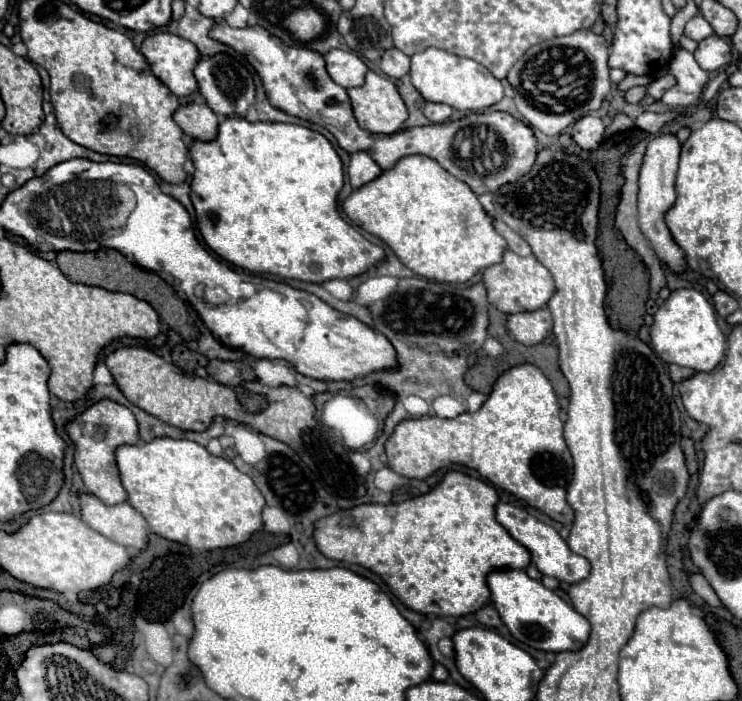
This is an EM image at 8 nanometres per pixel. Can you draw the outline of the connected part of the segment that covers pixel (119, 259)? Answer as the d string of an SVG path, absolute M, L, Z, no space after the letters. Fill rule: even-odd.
M98 250L98 252L60 252L56 256L56 264L62 270L62 274L74 282L74 284L86 284L86 286L98 286L104 290L112 290L112 292L126 292L136 296L138 300L144 300L148 304L152 304L152 308L158 312L160 320L166 322L172 330L190 336L194 334L198 338L198 330L196 326L192 326L188 322L188 310L186 304L178 298L178 294L172 290L170 284L166 284L158 274L148 272L132 262L128 262L120 252L116 250Z

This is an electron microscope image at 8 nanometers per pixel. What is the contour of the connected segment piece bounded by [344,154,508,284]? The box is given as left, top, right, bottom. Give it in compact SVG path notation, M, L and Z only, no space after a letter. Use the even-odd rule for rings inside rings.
M420 154L398 160L392 170L382 172L376 180L354 190L344 200L344 212L356 226L386 242L414 274L436 282L464 284L488 266L500 264L504 252L508 250L506 240L494 228L494 218L486 214L470 186L448 174L436 160Z

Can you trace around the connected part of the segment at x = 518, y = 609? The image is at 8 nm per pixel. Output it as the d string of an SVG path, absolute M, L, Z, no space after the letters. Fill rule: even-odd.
M496 570L488 576L488 586L492 590L492 604L502 622L522 644L558 654L566 650L580 650L588 642L590 622L556 592L544 588L542 582L532 580L524 570Z

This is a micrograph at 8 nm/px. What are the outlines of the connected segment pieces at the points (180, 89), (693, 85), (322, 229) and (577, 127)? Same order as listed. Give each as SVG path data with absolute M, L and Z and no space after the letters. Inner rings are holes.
M156 32L152 36L146 36L142 54L146 56L152 72L176 96L188 96L198 90L194 68L202 56L192 42L176 34Z
M678 50L674 54L670 62L670 74L678 80L678 84L664 92L660 100L662 104L672 108L694 104L708 84L708 72L698 66L694 54L690 54L688 50Z
M226 118L212 142L194 140L190 146L194 162L192 204L204 242L230 264L282 278L322 284L334 278L354 278L384 260L384 250L368 242L352 224L340 218L338 194L344 186L344 166L334 146L320 134L300 124L248 122Z
M584 116L572 126L572 138L582 150L596 150L604 138L604 122L596 116Z

